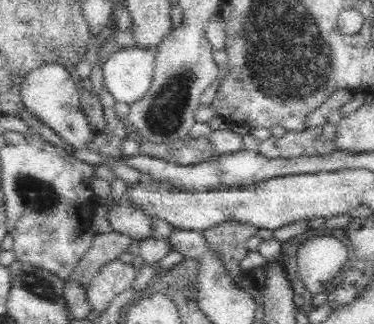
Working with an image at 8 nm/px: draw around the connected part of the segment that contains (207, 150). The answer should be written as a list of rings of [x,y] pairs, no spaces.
[[[185,136],[179,140],[163,142],[163,144],[143,140],[143,144],[139,144],[139,152],[181,165],[197,164],[201,161],[216,159],[221,155],[209,146],[206,136],[199,138]]]

